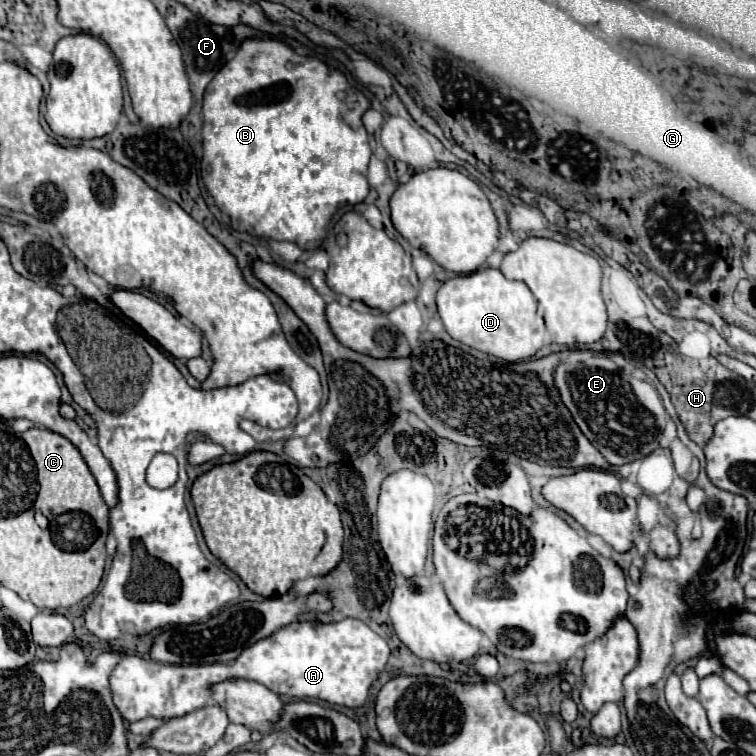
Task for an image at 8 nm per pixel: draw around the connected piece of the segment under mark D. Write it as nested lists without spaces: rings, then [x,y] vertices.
[[[477,269],[469,275],[457,275],[453,279],[447,279],[441,289],[437,291],[437,309],[441,315],[441,321],[445,325],[445,331],[463,345],[468,345],[477,351],[489,355],[495,355],[503,361],[515,363],[533,357],[547,341],[547,331],[543,323],[543,315],[539,313],[539,303],[529,291],[529,287],[523,281],[507,279],[499,269]]]

